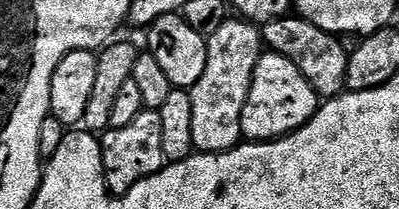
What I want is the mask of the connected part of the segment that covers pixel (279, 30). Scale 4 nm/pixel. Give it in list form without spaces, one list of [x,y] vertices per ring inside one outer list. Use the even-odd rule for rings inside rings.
[[[301,16],[277,18],[261,27],[261,31],[263,43],[273,53],[292,60],[292,64],[296,64],[296,68],[300,68],[304,80],[308,80],[308,84],[312,84],[319,99],[337,98],[346,90],[346,73],[350,55],[347,47],[342,47],[343,39],[341,37],[316,28],[314,24]]]

